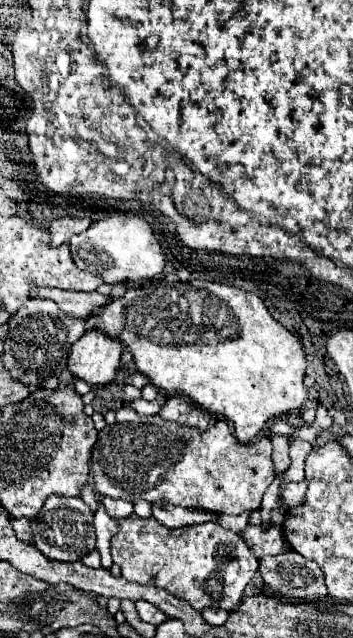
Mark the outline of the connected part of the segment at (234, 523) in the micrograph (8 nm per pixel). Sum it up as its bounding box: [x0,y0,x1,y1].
[215,511,250,534]

